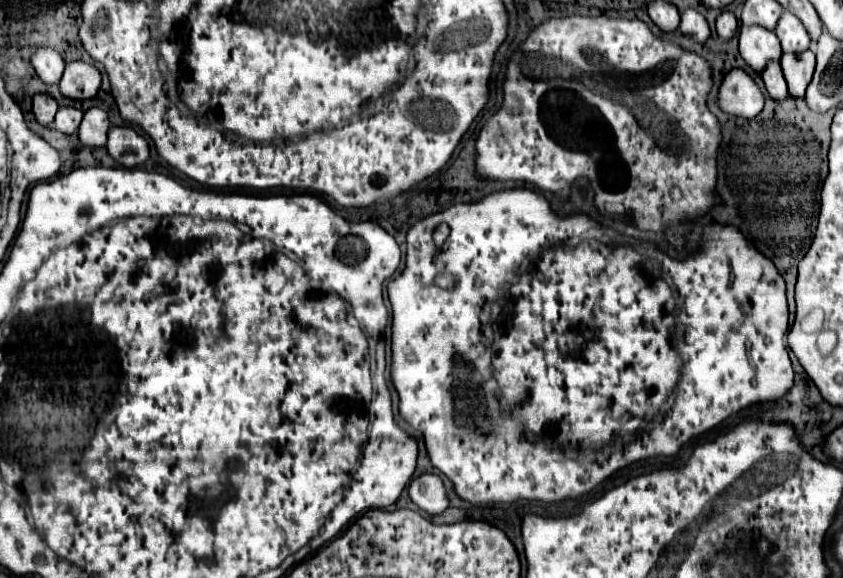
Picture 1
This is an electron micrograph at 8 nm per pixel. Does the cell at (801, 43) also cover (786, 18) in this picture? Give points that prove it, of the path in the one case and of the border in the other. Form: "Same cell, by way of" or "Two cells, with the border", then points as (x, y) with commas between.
Same cell, by way of (803, 41)

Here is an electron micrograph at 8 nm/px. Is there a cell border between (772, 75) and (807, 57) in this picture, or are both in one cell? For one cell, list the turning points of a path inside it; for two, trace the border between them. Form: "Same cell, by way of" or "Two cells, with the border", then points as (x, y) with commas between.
Two cells, with the border (780, 60), (780, 64), (785, 76), (785, 81), (788, 85), (788, 94)

